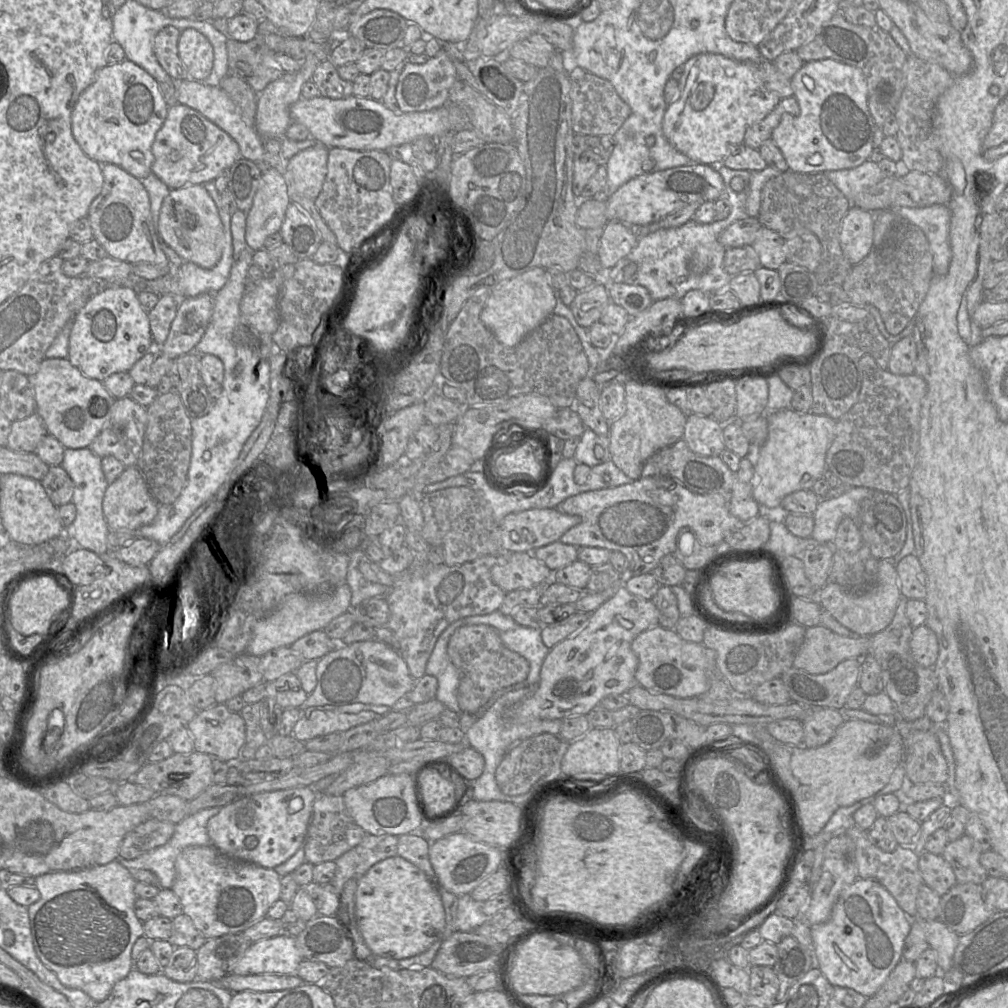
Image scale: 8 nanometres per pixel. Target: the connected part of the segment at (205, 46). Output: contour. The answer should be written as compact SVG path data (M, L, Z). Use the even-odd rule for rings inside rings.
M196 29L182 30L178 39L178 55L189 79L203 82L211 73L214 51L209 40Z

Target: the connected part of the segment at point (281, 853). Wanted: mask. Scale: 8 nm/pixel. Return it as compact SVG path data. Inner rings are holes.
M301 786L239 797L208 820L211 844L229 857L274 869L303 846L317 796L313 787Z

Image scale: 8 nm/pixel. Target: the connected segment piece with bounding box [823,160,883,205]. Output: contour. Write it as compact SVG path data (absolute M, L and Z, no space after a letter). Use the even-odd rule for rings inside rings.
M870 160L864 161L855 168L830 170L823 173L844 194L851 205L858 194L883 178L877 163Z

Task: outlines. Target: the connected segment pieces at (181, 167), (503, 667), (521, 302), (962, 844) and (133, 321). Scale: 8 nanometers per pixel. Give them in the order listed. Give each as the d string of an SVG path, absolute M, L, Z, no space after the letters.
M183 104L169 106L167 117L152 144L152 173L170 189L205 184L242 159L238 144L200 112Z
M467 625L457 628L449 638L447 653L460 672L457 702L461 710L474 713L491 695L506 686L524 681L530 671L529 662L502 643L499 631L488 625Z
M531 268L491 289L480 313L480 319L500 343L507 347L516 346L553 314L556 304L554 290L547 282L544 268Z
M966 834L949 842L942 853L951 865L957 883L974 884L982 884L988 878L986 870L980 864L980 855L974 840Z
M107 285L92 296L75 315L69 336L68 360L86 377L103 382L112 374L128 372L154 347L148 313L141 307L137 292L129 286Z

